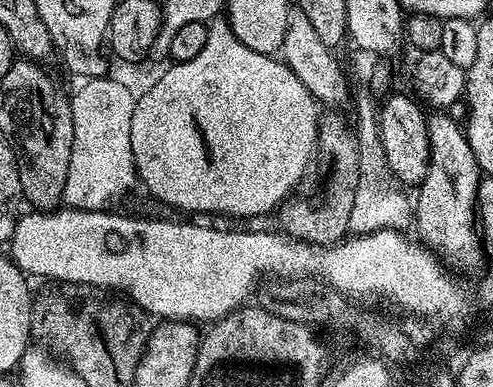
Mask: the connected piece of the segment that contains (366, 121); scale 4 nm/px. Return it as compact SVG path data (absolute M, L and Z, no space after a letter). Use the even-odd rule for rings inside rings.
M364 102L358 106L358 126L355 138L360 152L360 177L356 186L355 203L352 204L348 232L353 235L372 234L380 230L407 231L414 220L414 206L402 182L388 167L383 142L379 138L376 108Z

